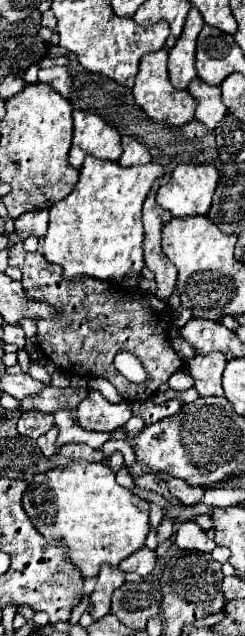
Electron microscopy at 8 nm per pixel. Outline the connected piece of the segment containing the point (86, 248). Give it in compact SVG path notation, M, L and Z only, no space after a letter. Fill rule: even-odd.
M86 156L82 168L80 168L80 180L74 186L74 190L54 206L50 206L50 224L48 232L44 236L42 248L44 258L52 264L60 264L64 268L66 278L74 276L92 276L98 280L120 280L124 276L138 278L138 288L148 290L148 280L140 276L140 270L144 266L142 260L142 204L146 200L146 194L156 178L164 176L164 168L156 162L144 164L144 166L132 166L124 168L118 162L102 162L98 158Z

